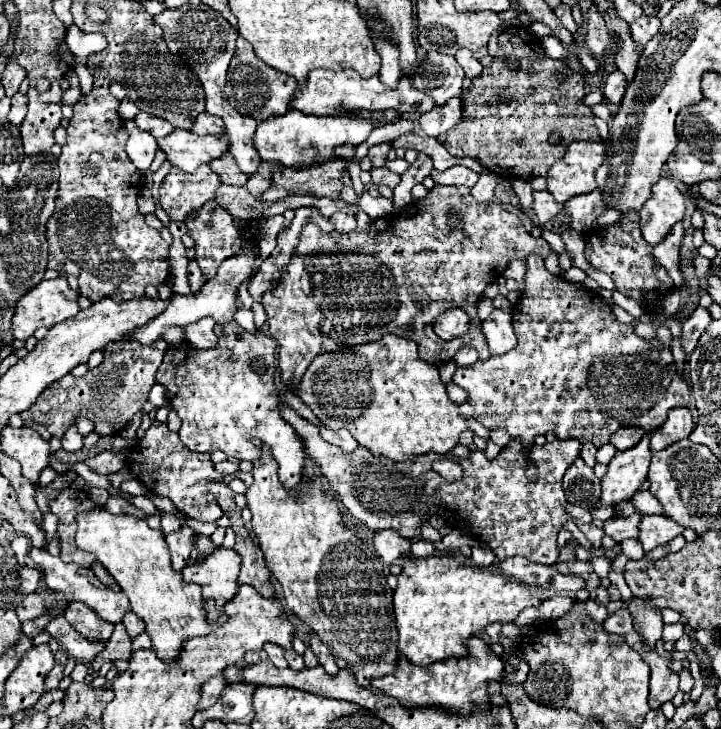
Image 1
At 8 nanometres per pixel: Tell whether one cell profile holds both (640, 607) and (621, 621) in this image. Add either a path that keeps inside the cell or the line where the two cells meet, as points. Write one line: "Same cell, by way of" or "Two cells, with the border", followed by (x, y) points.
Two cells, with the border (626, 608), (634, 619), (636, 632), (642, 637), (643, 647), (648, 650)

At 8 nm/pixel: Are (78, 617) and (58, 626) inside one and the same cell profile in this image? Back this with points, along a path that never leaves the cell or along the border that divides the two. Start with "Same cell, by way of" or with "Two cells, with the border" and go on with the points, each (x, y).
Two cells, with the border (62, 612), (64, 618), (67, 618), (68, 622), (78, 632), (80, 632), (82, 636), (85, 636), (86, 638), (92, 640), (107, 641)

